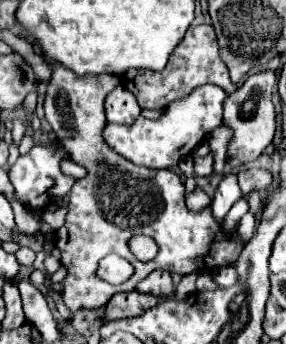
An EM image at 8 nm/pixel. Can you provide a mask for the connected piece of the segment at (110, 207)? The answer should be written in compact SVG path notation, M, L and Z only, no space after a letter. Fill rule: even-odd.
M52 63L52 79L46 89L46 121L54 129L58 141L68 149L72 161L88 169L88 177L76 181L70 191L70 213L64 225L64 235L68 237L66 245L62 245L62 229L56 231L56 247L62 251L62 263L68 267L68 275L62 281L62 301L72 313L80 307L102 307L112 295L136 289L136 283L154 269L188 275L236 265L246 243L240 239L238 227L234 231L224 231L224 221L216 219L210 207L200 213L190 213L184 205L184 185L176 173L134 165L104 143L104 99L118 83L120 79L114 75L78 77L66 67L60 67L60 63ZM134 235L148 235L156 241L158 255L152 261L142 263L132 255L128 241ZM108 253L118 253L136 269L134 275L118 287L94 275L98 261Z

